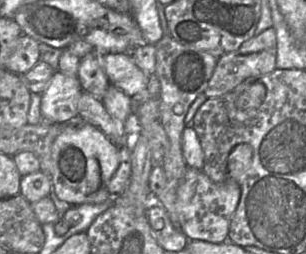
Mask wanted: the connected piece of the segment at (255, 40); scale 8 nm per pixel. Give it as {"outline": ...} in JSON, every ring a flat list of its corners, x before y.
{"outline":[[270,27,262,33,254,35,237,50,219,57,216,68,204,93,207,98,220,97,249,78,271,73,276,69,276,56,277,36,275,29]]}

